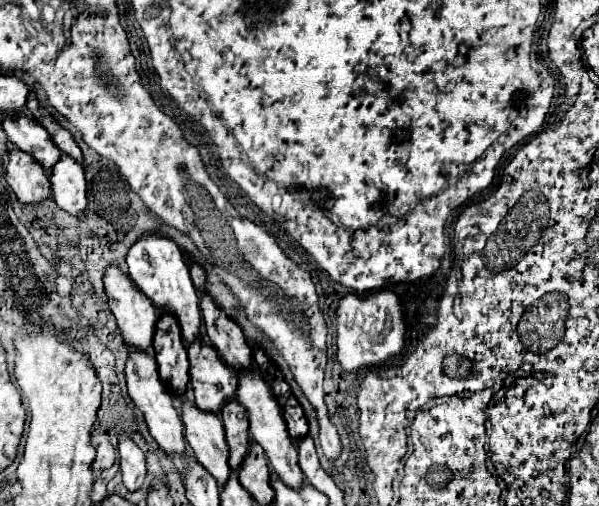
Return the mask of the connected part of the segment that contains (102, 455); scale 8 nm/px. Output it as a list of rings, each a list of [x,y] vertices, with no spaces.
[[[95,435],[93,437],[93,445],[97,449],[97,457],[93,461],[93,473],[109,469],[115,463],[115,457],[117,457],[113,445],[109,443],[109,439],[105,435]]]

